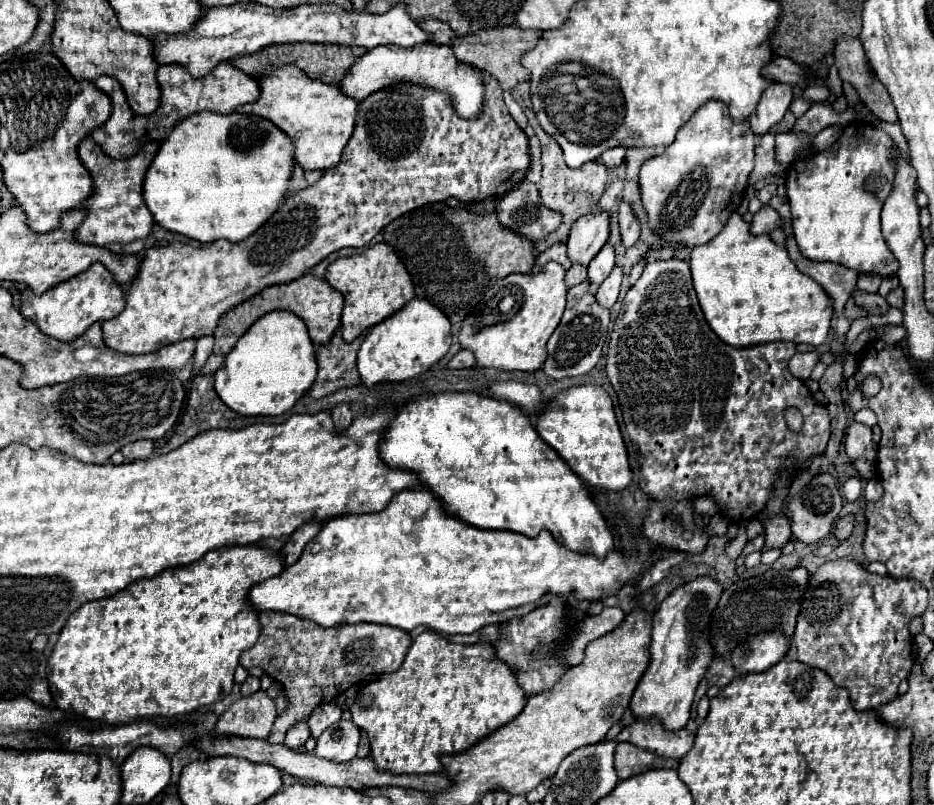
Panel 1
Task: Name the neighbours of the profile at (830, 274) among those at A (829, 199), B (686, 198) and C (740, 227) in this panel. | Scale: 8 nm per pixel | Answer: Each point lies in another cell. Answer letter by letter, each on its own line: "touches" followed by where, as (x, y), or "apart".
A: touches (822, 261)
B: apart
C: touches (816, 282)

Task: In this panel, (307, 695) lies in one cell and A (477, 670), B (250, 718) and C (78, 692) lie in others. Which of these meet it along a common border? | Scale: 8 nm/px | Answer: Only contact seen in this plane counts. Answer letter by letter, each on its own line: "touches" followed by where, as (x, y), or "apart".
A: touches (400, 665)
B: touches (272, 726)
C: touches (256, 639)

